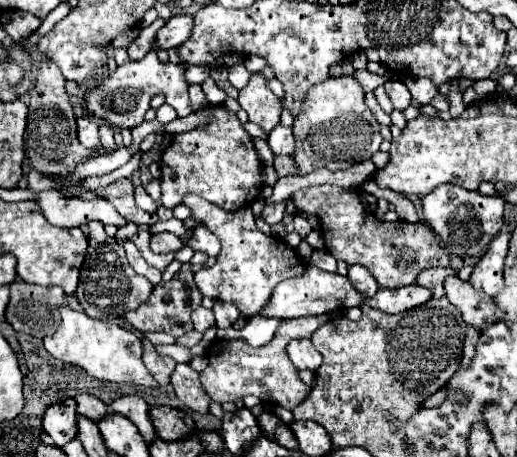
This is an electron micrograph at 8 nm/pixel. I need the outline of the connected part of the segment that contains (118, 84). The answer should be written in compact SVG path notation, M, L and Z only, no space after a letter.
M150 51L140 61L126 61L124 65L118 65L114 71L106 71L102 75L102 81L94 87L86 87L84 95L84 109L98 119L104 119L112 127L118 129L134 129L144 121L146 111L150 109L150 99L156 93L166 95L166 103L172 105L178 111L178 117L186 117L192 113L190 99L188 99L188 85L184 81L184 67L166 63L162 65L156 57L156 51Z

